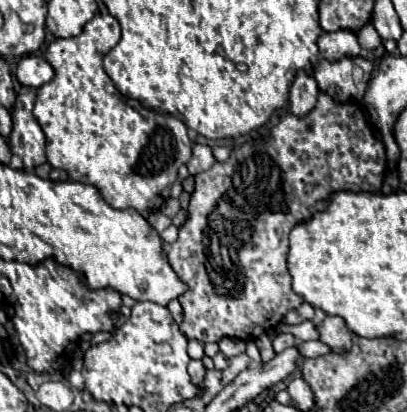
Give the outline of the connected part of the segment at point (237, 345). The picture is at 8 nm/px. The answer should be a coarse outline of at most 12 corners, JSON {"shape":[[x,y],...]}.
{"shape":[[223,337],[219,341],[221,353],[227,359],[245,351],[241,339]]}

